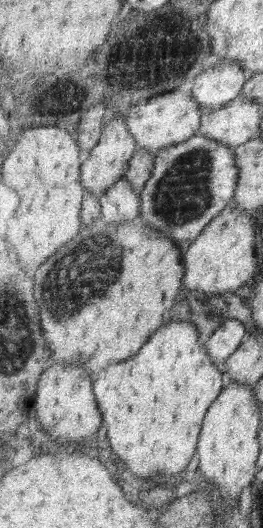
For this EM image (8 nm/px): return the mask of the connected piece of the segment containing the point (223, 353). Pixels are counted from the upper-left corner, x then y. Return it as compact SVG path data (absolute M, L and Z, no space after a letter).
M227 319L205 342L215 364L225 363L244 344L247 328L239 320Z

